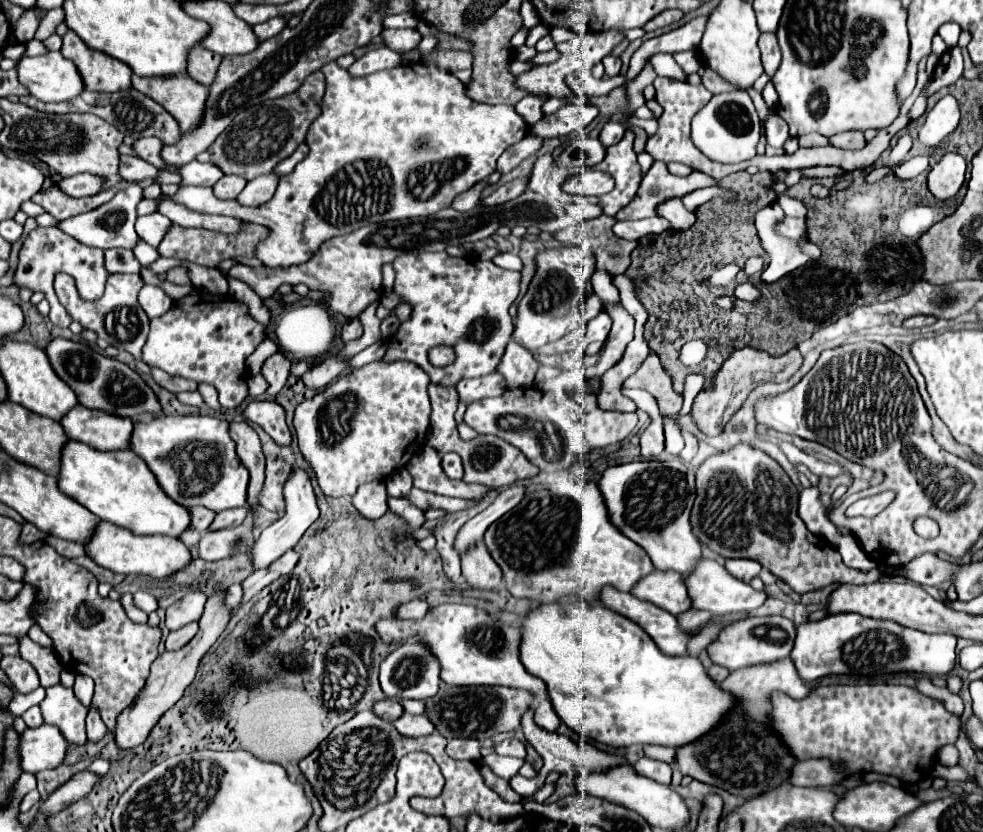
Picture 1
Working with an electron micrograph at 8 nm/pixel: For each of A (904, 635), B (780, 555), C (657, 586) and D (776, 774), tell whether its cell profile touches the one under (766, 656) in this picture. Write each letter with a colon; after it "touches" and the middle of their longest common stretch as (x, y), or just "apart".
A: touches (793, 641)
B: apart
C: apart
D: touches (759, 663)

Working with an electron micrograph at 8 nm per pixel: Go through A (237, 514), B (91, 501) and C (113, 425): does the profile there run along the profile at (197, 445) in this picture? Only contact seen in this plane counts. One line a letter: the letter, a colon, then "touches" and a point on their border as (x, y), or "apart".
A: touches (231, 508)
B: touches (156, 479)
C: touches (130, 434)

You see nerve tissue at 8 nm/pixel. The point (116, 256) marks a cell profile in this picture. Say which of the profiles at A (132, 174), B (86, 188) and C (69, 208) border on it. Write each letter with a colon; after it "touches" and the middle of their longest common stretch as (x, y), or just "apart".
A: apart
B: apart
C: apart

